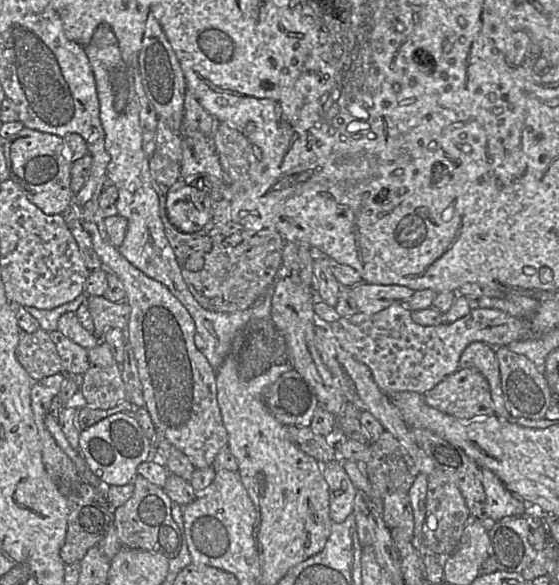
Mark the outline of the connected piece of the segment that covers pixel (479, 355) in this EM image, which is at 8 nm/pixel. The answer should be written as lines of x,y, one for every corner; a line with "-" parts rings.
483,342
470,343
460,357
459,367
478,370
490,386
494,414
502,419
513,420
504,403
499,362
494,347

